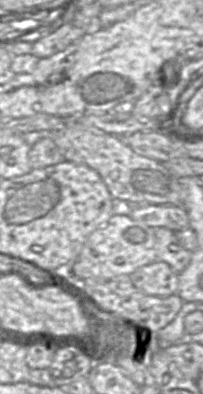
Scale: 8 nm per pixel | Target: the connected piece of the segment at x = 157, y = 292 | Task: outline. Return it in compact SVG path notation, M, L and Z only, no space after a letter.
M161 260L140 267L130 279L138 290L150 296L168 297L178 288L178 274Z

